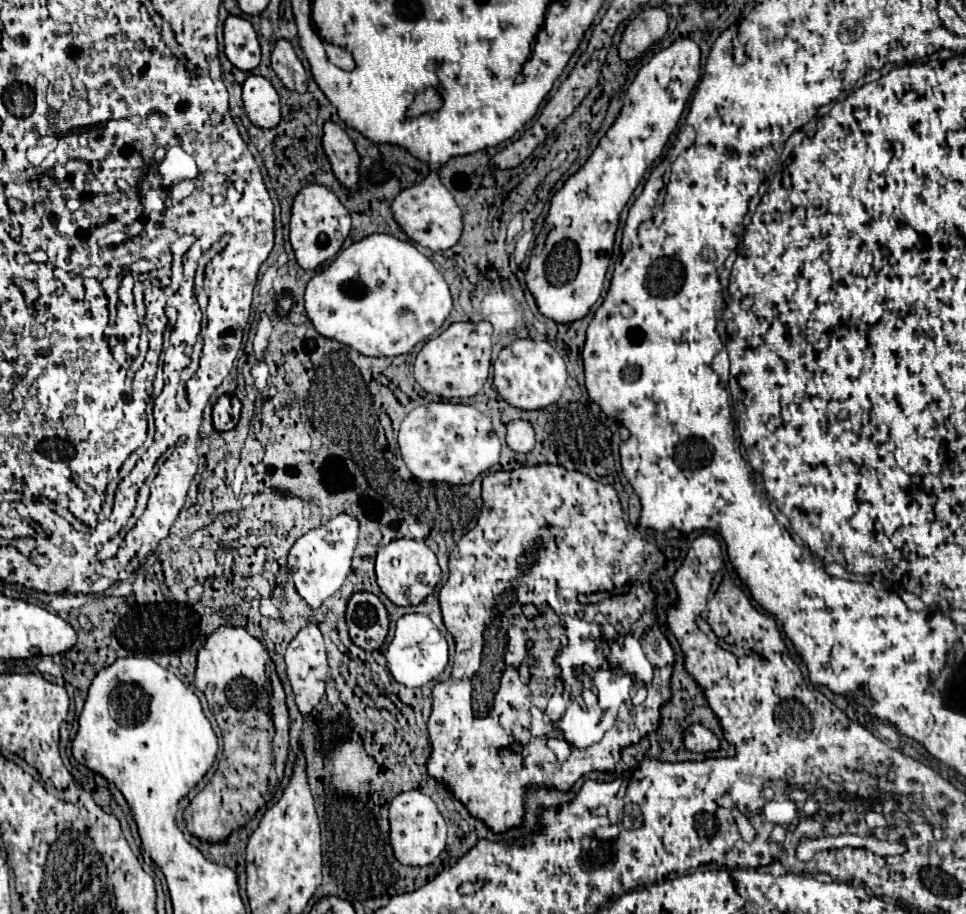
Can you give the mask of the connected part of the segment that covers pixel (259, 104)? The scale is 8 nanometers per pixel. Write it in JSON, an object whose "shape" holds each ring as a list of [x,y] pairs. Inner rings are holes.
{"shape":[[[250,75],[242,85],[242,101],[248,119],[262,129],[272,129],[280,121],[280,97],[272,83],[260,75]]]}

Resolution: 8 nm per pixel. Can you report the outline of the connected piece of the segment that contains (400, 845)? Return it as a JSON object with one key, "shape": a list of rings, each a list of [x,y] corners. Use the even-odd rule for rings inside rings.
{"shape":[[[408,791],[400,793],[390,803],[390,843],[396,859],[402,865],[412,865],[412,867],[428,865],[444,851],[446,823],[430,797],[422,795],[420,791]]]}

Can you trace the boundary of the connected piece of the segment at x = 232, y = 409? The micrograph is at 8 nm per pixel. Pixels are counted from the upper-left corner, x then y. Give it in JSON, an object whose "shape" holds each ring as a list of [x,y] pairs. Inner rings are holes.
{"shape":[[[222,395],[212,409],[212,425],[216,431],[230,431],[240,419],[240,399],[236,395]]]}

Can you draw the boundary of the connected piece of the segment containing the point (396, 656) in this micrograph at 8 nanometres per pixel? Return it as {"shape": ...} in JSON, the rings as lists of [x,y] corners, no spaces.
{"shape":[[[420,613],[404,615],[396,621],[396,633],[392,643],[386,649],[386,661],[388,669],[394,675],[394,679],[406,687],[422,687],[436,679],[446,663],[448,663],[448,643],[444,633],[438,631],[438,627]]]}

